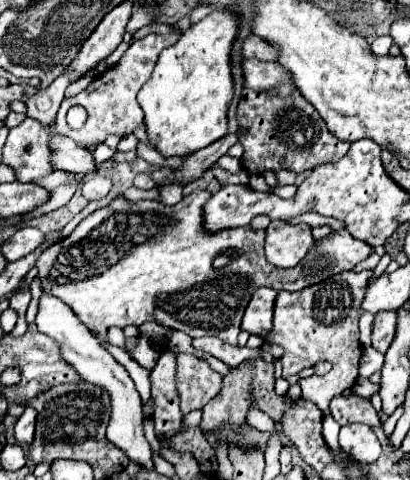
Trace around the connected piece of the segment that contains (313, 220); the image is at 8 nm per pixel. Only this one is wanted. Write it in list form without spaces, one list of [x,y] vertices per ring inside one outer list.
[[[304,213],[304,215],[298,215],[298,217],[294,217],[294,219],[286,219],[288,223],[306,223],[306,225],[310,225],[310,227],[318,227],[318,225],[328,225],[328,227],[332,227],[332,229],[340,229],[342,225],[340,225],[340,221],[336,221],[336,219],[332,219],[332,217],[320,217],[320,215],[316,215],[316,213]]]

